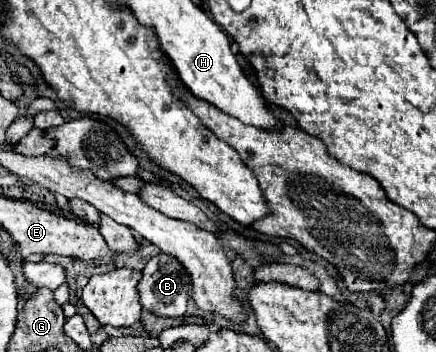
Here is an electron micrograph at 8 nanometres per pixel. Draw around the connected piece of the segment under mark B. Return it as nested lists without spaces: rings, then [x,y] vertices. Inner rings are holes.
[[[166,253],[154,255],[146,267],[142,269],[140,279],[140,303],[144,309],[158,317],[182,317],[186,313],[186,303],[192,291],[192,279],[188,271],[182,267],[182,263]]]

